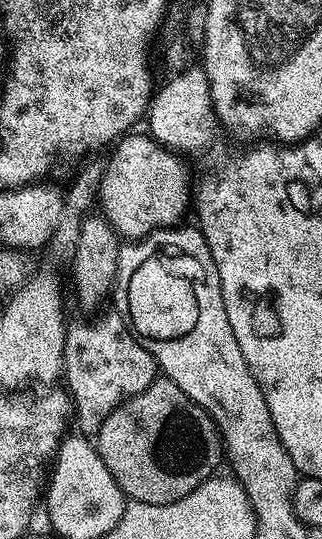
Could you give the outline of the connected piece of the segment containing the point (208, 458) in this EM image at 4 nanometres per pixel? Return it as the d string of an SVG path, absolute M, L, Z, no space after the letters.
M164 375L155 377L140 395L110 412L96 435L96 448L124 496L149 505L184 499L200 483L215 476L214 468L224 461L218 424Z

